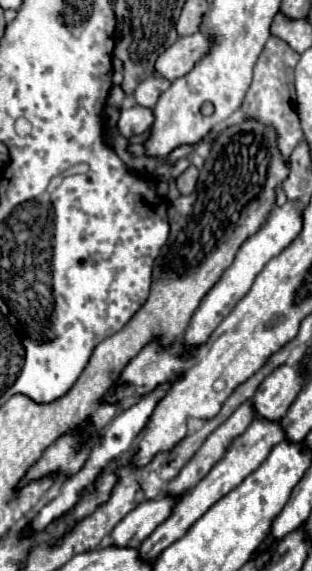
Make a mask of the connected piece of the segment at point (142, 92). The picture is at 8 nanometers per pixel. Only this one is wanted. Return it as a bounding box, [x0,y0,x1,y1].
[135,75,171,107]

